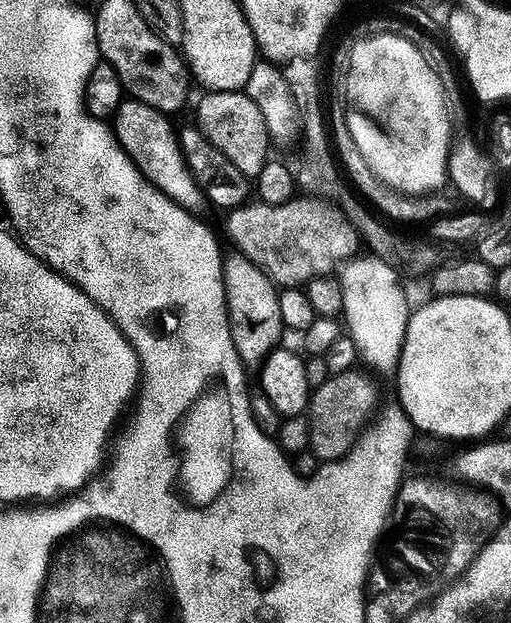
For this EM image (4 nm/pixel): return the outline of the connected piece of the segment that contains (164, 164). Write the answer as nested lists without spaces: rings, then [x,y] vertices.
[[[123,98],[118,112],[112,117],[112,135],[119,145],[128,153],[128,157],[138,166],[140,173],[156,189],[160,189],[172,201],[176,201],[181,207],[191,213],[198,213],[204,204],[203,188],[198,186],[194,175],[190,171],[188,160],[182,152],[182,144],[178,141],[178,131],[170,124],[171,116],[164,111],[152,109],[152,105],[144,105],[139,99]]]

